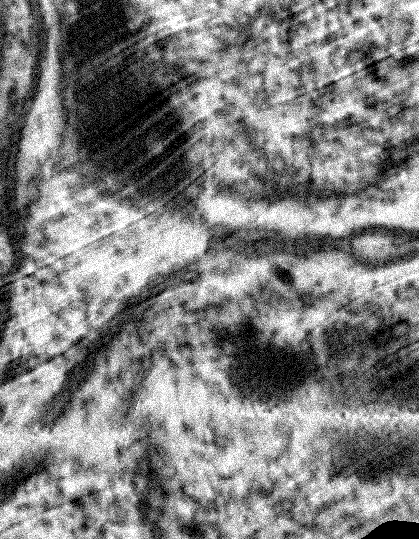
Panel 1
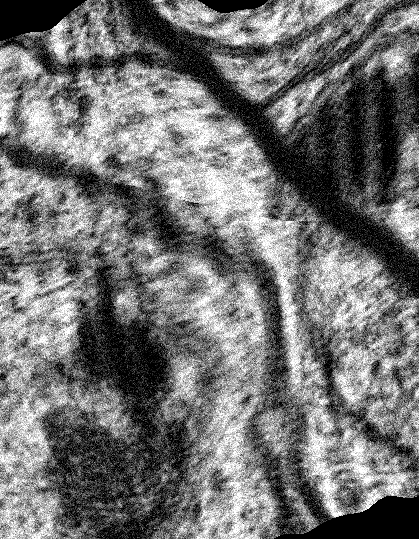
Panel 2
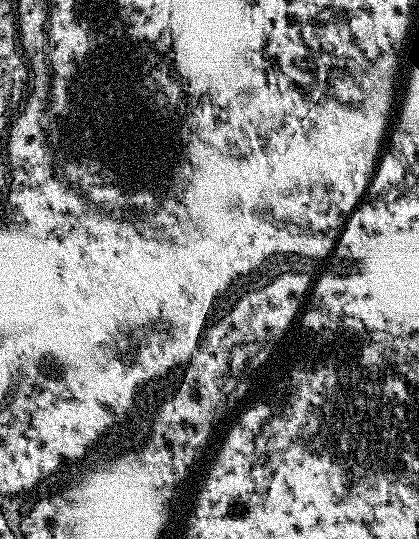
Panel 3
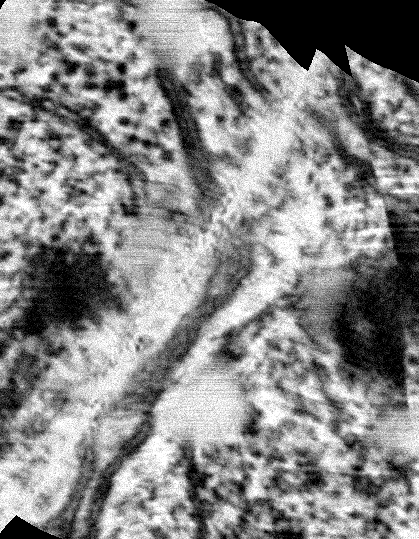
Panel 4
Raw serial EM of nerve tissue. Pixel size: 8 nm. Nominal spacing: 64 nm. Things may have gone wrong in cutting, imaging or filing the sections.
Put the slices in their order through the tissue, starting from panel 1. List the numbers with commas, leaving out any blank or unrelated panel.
1, 4, 2, 3

